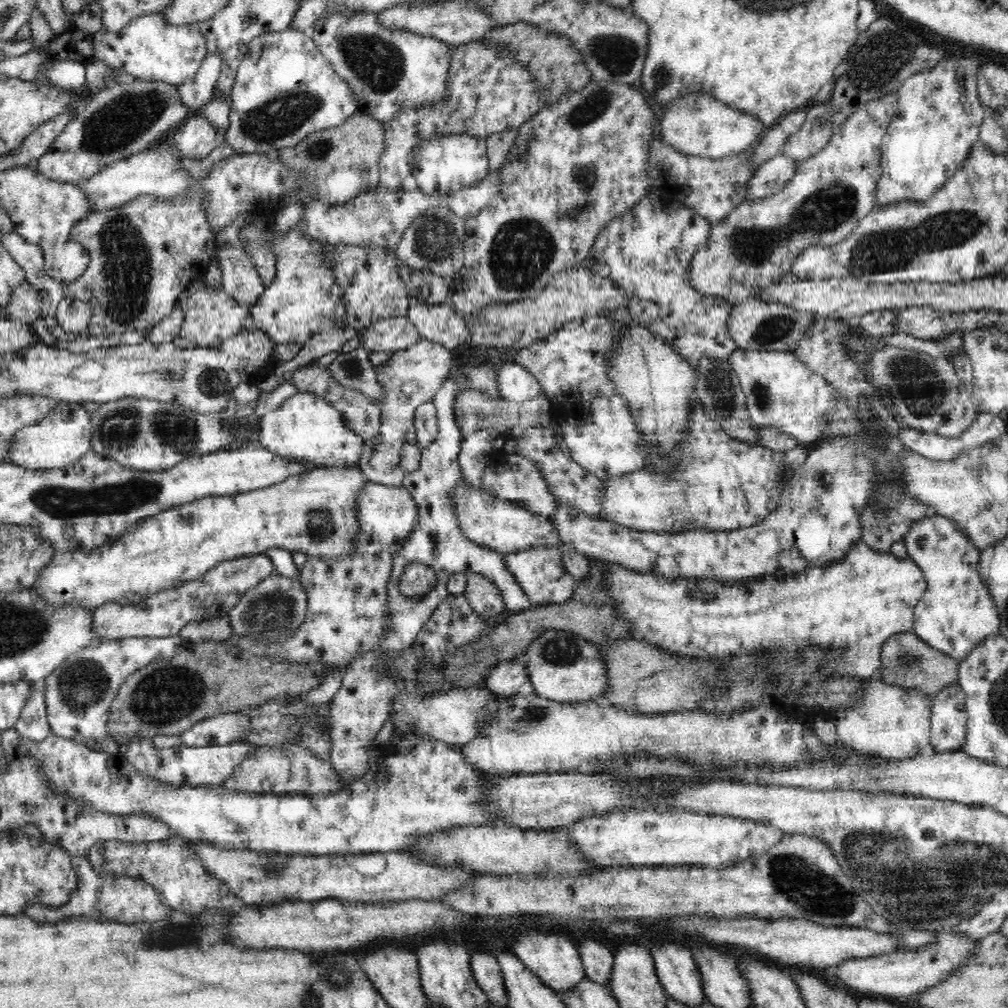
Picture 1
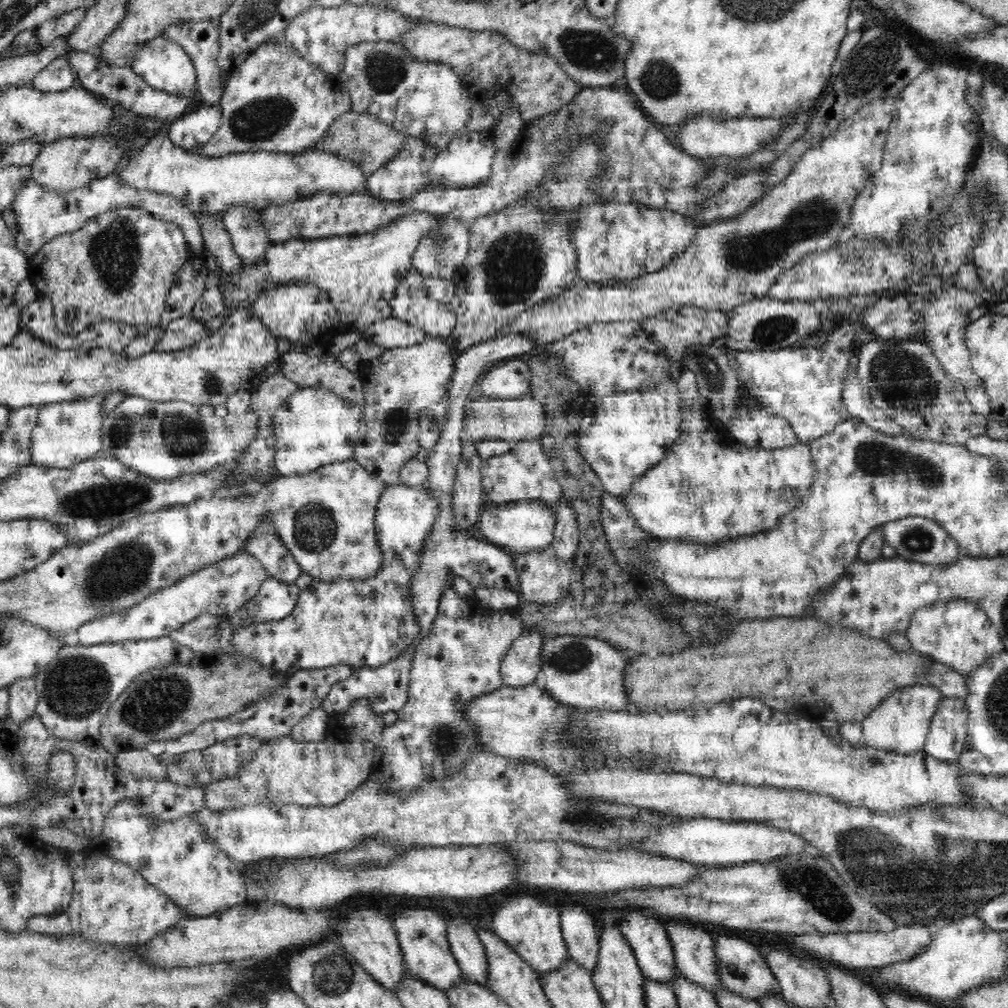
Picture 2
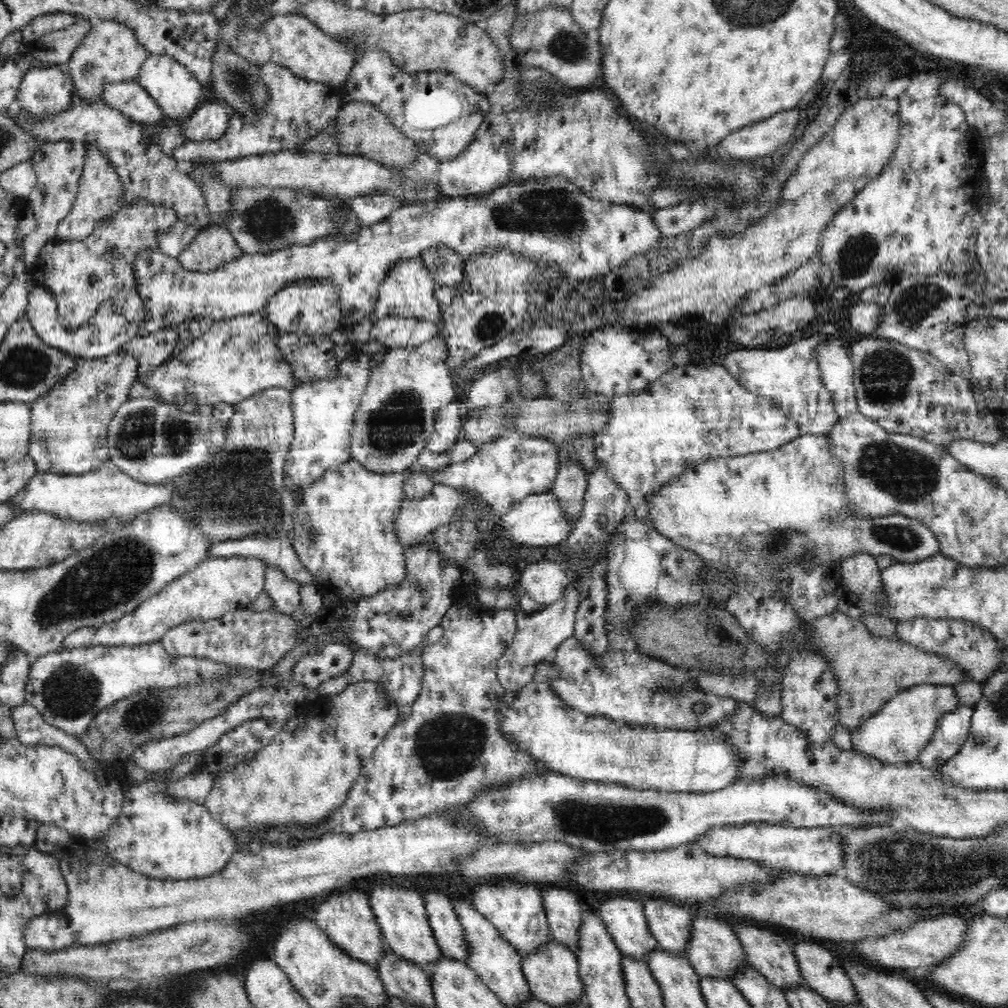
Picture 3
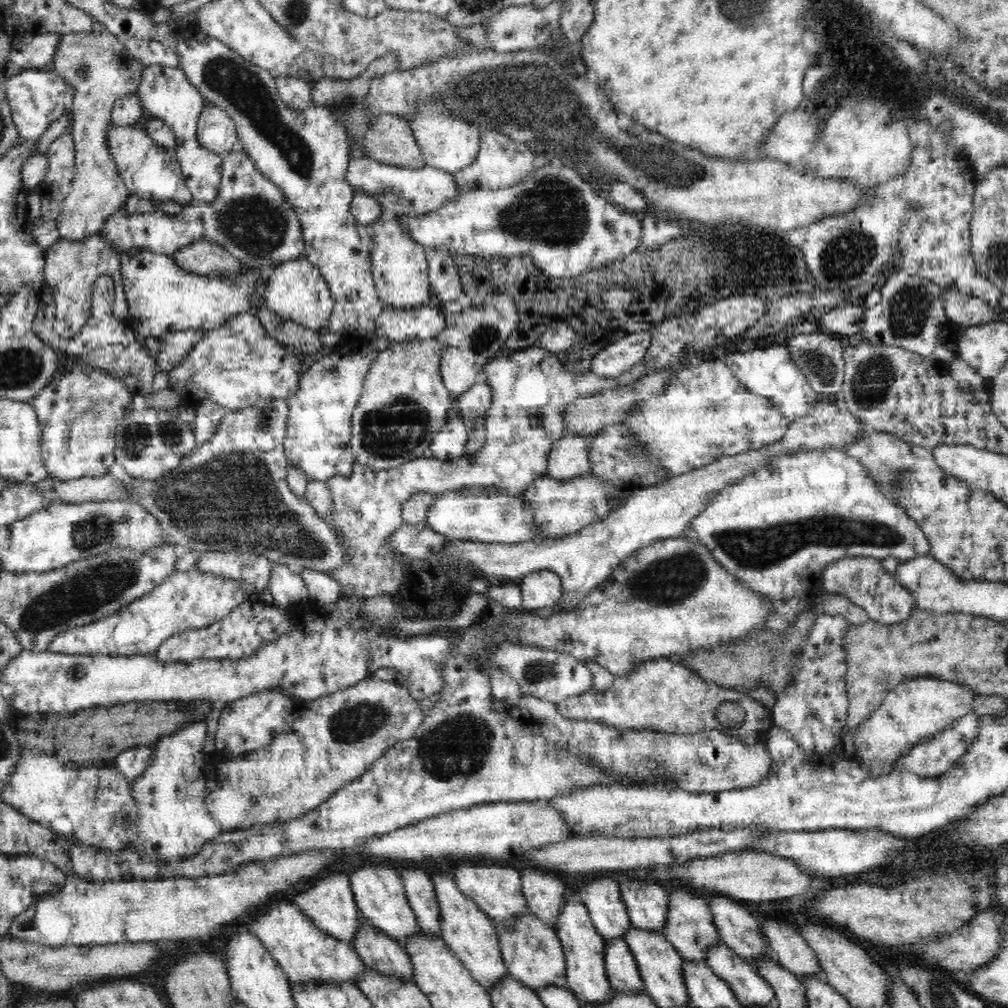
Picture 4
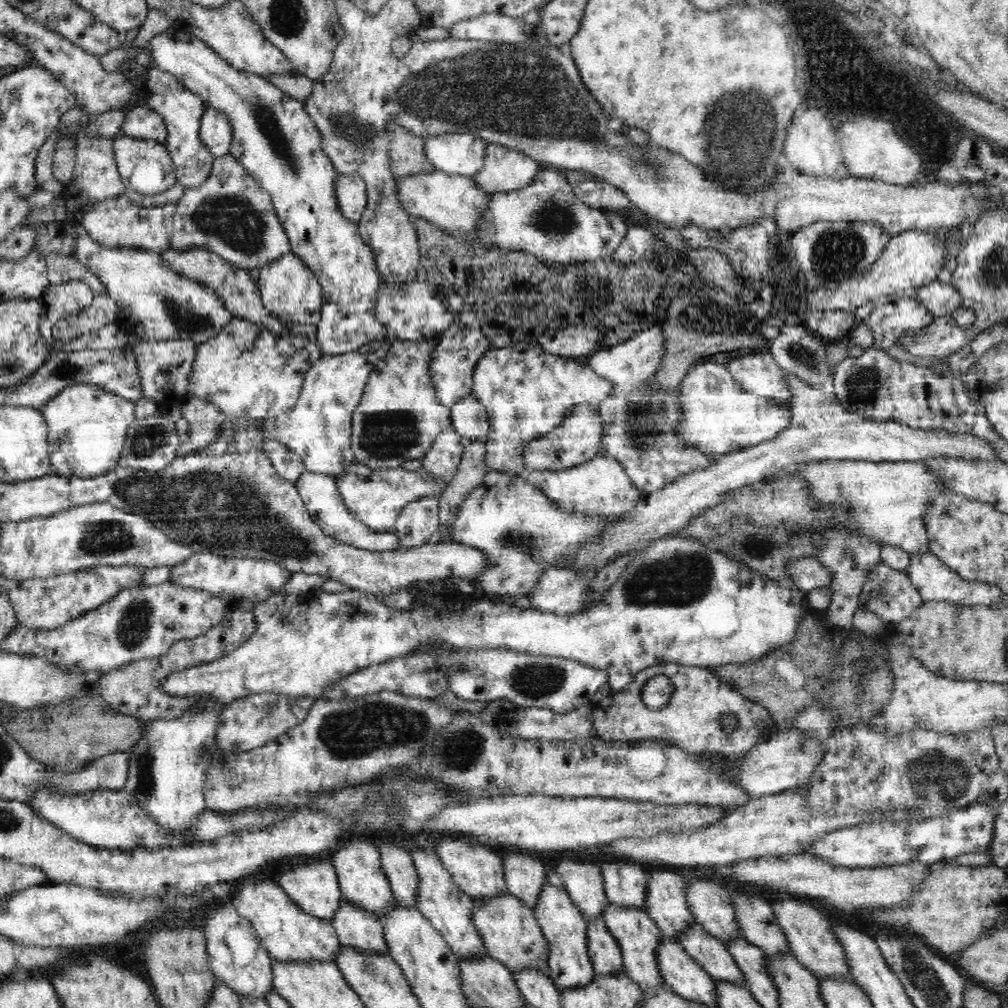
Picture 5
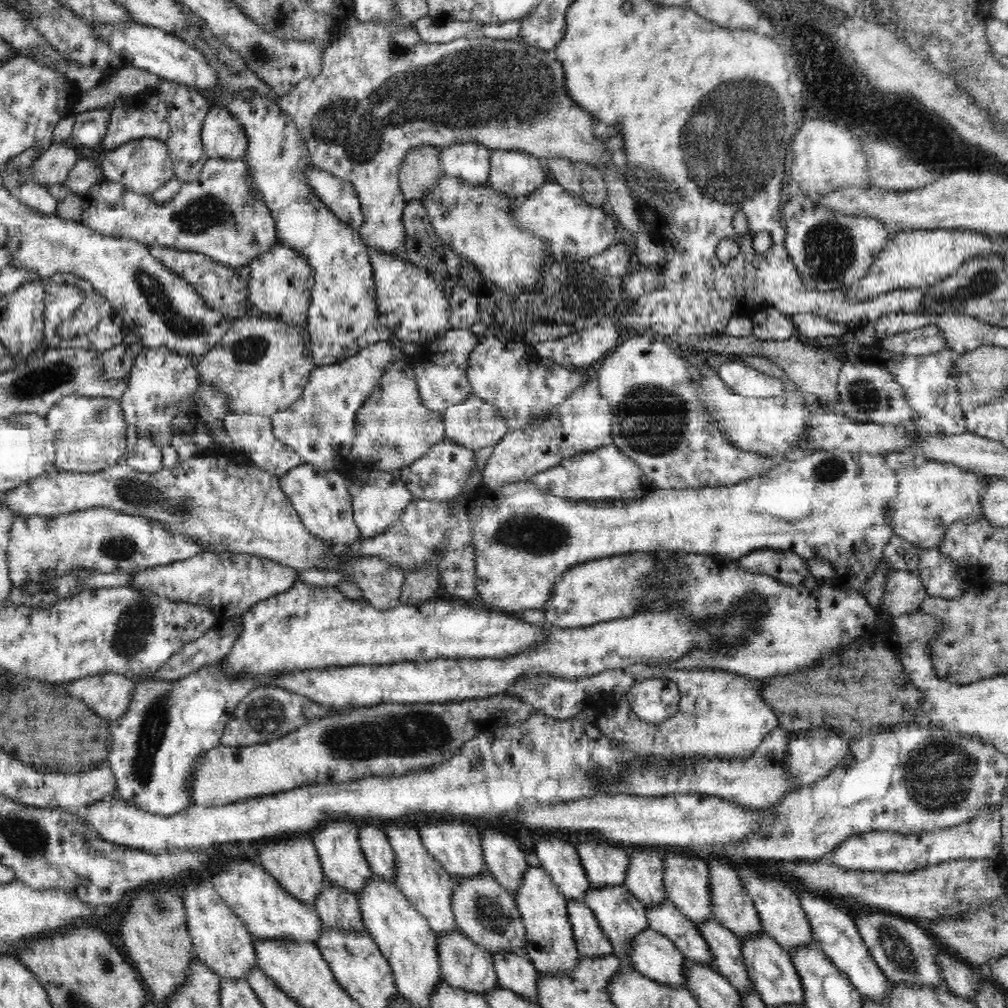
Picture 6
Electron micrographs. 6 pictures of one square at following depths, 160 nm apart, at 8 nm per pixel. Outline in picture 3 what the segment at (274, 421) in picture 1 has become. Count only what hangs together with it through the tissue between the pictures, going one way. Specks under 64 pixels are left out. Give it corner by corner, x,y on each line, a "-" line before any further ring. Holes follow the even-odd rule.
353,351
338,363
338,376
334,380
301,383
292,390
294,436
288,448
284,472
297,488
306,489
308,485
315,484
322,476
325,476
328,470
334,470
352,459
351,432
354,416
361,404
361,396
365,393
369,382
370,362
370,355
362,351

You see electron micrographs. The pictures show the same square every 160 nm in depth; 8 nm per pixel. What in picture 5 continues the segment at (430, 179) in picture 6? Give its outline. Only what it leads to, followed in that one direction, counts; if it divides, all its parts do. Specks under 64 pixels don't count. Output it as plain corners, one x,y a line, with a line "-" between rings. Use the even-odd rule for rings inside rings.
395,118
388,120
386,129
390,133
390,167
396,179
434,170
426,157
423,137
397,124

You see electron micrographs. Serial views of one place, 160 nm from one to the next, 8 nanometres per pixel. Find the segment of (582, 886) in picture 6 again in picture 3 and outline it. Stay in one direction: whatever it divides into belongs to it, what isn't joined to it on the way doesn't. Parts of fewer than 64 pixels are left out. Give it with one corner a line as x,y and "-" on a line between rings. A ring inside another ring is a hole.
618,896
600,902
600,914
607,931
623,956
648,960
648,954
658,947
644,914
643,902

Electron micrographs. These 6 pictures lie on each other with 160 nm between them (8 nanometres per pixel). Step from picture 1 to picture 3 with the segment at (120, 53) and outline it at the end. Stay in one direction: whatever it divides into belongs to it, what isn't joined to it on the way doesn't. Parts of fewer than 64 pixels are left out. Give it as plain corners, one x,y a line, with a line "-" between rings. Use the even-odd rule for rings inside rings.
150,54
142,64
137,79
138,84
159,104
163,116
168,116
178,125
184,124
201,106
202,84
185,66
171,56

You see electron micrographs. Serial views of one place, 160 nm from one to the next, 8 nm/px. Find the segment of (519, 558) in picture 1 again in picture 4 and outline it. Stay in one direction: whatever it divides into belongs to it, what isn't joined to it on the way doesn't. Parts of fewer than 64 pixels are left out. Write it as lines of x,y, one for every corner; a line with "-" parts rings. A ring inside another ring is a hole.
539,570
528,573
520,582
523,598
522,609
533,609
554,606
562,598
562,581
560,576
551,570

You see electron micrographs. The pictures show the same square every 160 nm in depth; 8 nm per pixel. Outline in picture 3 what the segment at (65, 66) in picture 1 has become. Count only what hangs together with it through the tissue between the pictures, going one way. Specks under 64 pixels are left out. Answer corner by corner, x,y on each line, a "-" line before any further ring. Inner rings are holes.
42,65
22,77
15,100
33,118
46,118
64,112
75,100
73,82
64,67

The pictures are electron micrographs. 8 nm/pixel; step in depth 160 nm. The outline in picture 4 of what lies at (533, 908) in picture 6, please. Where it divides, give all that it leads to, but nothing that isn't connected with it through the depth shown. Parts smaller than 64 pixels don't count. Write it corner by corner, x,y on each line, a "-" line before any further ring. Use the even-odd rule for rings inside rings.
573,894
564,902
555,924
557,937
560,939
564,955
566,955
566,976
561,985
570,989
581,1002
600,1004
613,995
613,988
606,975
604,965
605,942
598,934
590,920
588,908
580,900
579,894

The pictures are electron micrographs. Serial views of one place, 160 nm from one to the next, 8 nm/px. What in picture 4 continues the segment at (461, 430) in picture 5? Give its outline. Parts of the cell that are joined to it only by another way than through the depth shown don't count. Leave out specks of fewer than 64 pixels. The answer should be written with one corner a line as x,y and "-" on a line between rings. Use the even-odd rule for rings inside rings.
481,379
470,390
463,392
454,400
454,407
469,425
483,421
491,405
492,388

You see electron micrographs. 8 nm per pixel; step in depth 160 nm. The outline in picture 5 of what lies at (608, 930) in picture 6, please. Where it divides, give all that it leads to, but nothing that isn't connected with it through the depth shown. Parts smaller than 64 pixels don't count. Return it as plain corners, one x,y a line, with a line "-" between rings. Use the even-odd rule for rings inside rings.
610,903
610,906
606,906
606,910
603,912
603,919
610,934
616,938
620,945
625,974
636,984
639,984
644,993
653,993
662,987
667,988
664,979
660,977
658,955
656,955
656,949
662,934
648,911

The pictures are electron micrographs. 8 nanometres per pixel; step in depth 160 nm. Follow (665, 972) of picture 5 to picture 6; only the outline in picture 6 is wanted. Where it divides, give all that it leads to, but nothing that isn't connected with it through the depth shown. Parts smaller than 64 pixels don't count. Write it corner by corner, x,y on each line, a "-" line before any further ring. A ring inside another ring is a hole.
648,927
631,940
630,965
640,975
672,987
685,987
684,956
663,934

